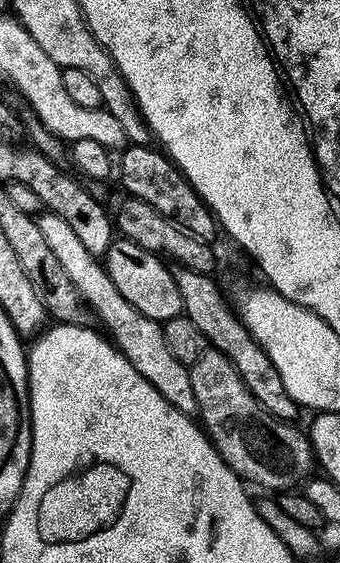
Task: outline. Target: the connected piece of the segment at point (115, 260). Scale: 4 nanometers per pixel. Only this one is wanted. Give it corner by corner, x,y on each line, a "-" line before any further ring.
129,241
119,242
115,242
106,252
104,266
112,277
112,285
120,289
120,297
124,297
124,301
128,301
132,309
144,313
144,317
154,319
161,324
181,316
183,314
182,298
174,280
175,272
169,271
155,252
146,251

